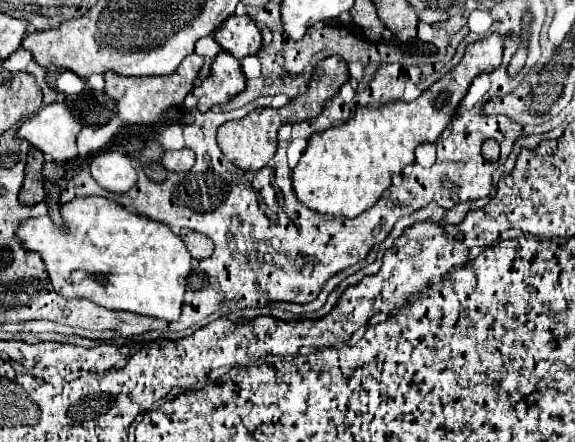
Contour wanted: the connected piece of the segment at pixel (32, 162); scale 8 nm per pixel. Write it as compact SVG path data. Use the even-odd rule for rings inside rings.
M32 147L32 149L28 151L24 185L22 185L20 195L18 195L18 201L20 201L22 205L36 205L36 203L44 201L44 177L42 177L42 163L44 163L44 155Z

